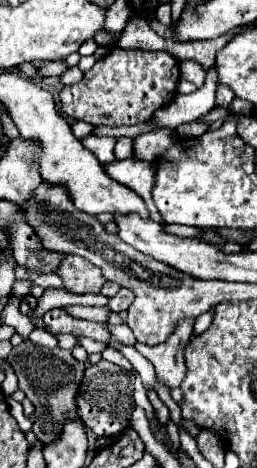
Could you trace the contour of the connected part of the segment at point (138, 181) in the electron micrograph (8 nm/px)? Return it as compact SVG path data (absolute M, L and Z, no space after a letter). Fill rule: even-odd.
M130 157L130 159L124 159L124 161L104 163L104 171L112 179L127 186L142 197L150 212L150 219L156 222L162 222L162 217L154 205L151 194L155 181L155 163L136 161L136 159ZM126 181L130 181L130 183L126 183Z

